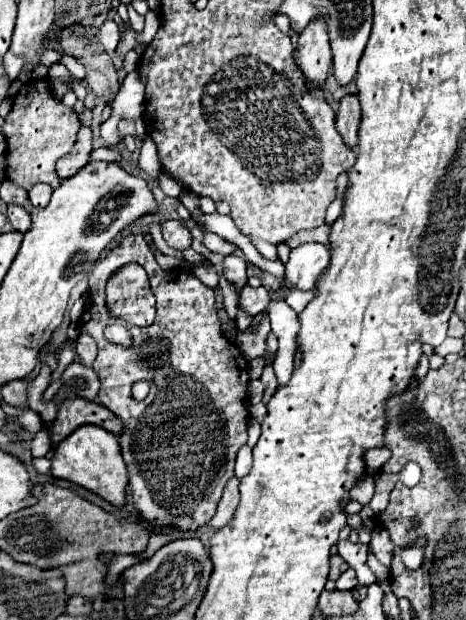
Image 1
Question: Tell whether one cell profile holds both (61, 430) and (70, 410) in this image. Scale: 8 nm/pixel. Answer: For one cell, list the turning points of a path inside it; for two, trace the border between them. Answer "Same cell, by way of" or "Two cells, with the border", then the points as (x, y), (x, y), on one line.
Same cell, by way of (71, 427)

